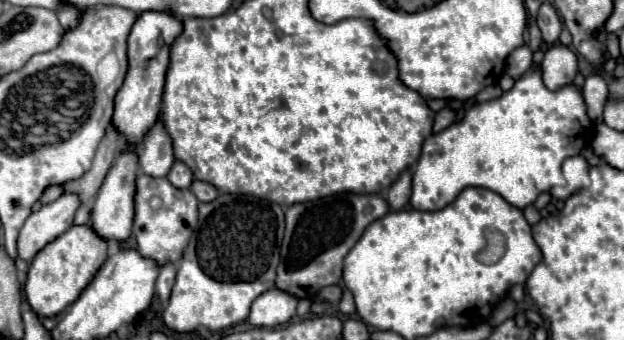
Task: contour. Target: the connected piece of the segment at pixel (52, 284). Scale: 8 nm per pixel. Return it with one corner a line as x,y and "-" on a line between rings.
72,225
66,233
48,243
32,259
26,279
26,295
30,307
40,317
60,315
68,305
76,301
76,297
92,281
100,265
106,261
106,251
108,251
106,239
102,239
90,225

